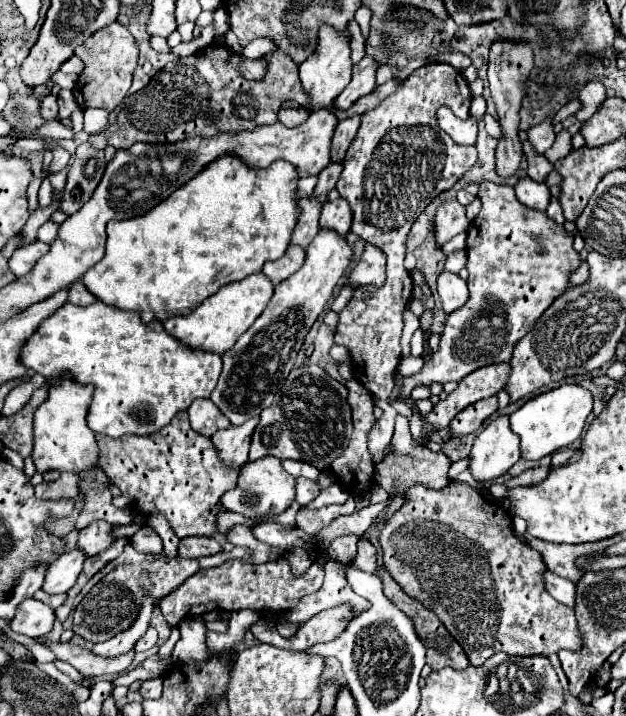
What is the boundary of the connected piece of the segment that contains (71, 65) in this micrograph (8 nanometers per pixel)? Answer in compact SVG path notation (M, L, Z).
M75 55L68 59L62 66L60 70L64 73L77 74L79 75L84 69L84 64L82 61Z

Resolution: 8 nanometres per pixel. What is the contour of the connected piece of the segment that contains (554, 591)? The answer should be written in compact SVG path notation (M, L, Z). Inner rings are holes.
M546 572L544 574L544 580L546 580L546 590L562 604L574 608L576 604L576 584L566 580L566 578L560 578L552 572Z

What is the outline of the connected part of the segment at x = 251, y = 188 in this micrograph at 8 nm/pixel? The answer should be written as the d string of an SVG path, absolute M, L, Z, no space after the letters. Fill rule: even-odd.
M220 156L214 164L202 168L194 180L172 192L144 216L110 222L106 254L82 276L82 280L104 304L136 310L144 322L164 322L172 314L194 310L224 284L242 280L252 272L260 272L266 260L278 260L286 252L302 212L298 206L298 180L300 176L294 164L284 160L276 160L268 168L254 170L238 156Z

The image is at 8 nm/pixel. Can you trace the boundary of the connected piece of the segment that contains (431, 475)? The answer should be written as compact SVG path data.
M398 415L395 420L394 438L392 438L392 446L396 450L396 458L388 458L388 460L382 460L379 464L375 465L375 480L379 485L383 486L385 490L388 490L390 494L394 492L396 488L396 500L394 504L390 506L390 514L394 514L402 502L404 502L404 494L410 486L414 484L424 484L428 488L444 488L450 480L448 480L448 470L452 466L450 458L444 454L444 452L432 452L428 448L420 448L420 446L414 446L412 444L412 438L410 438L409 421L407 418Z

